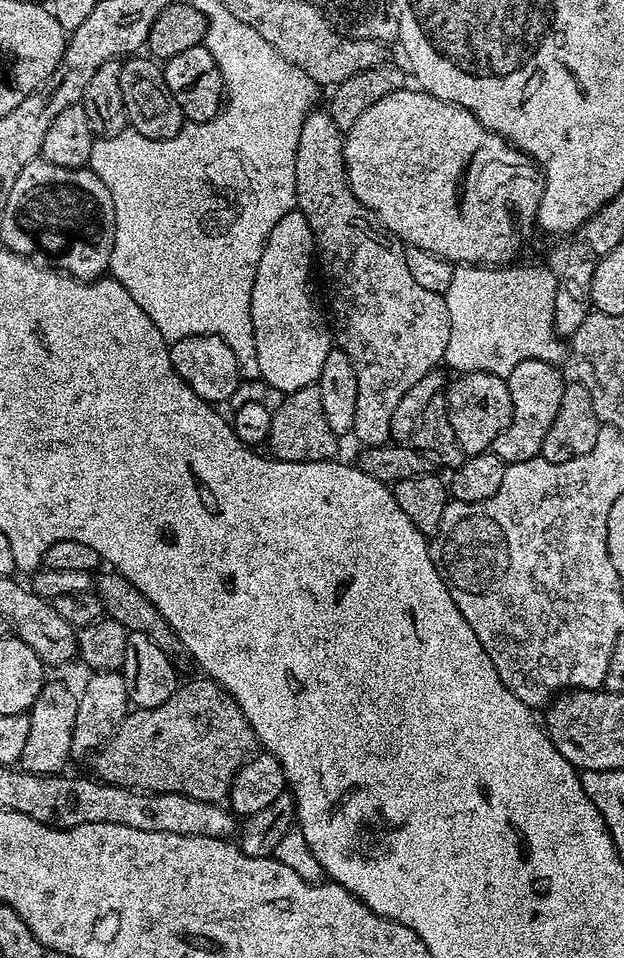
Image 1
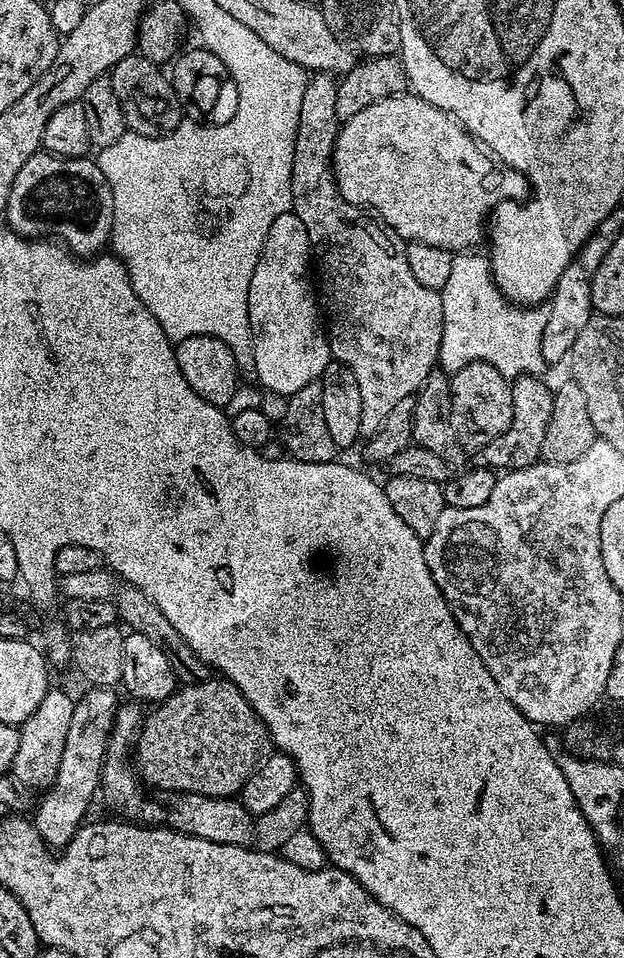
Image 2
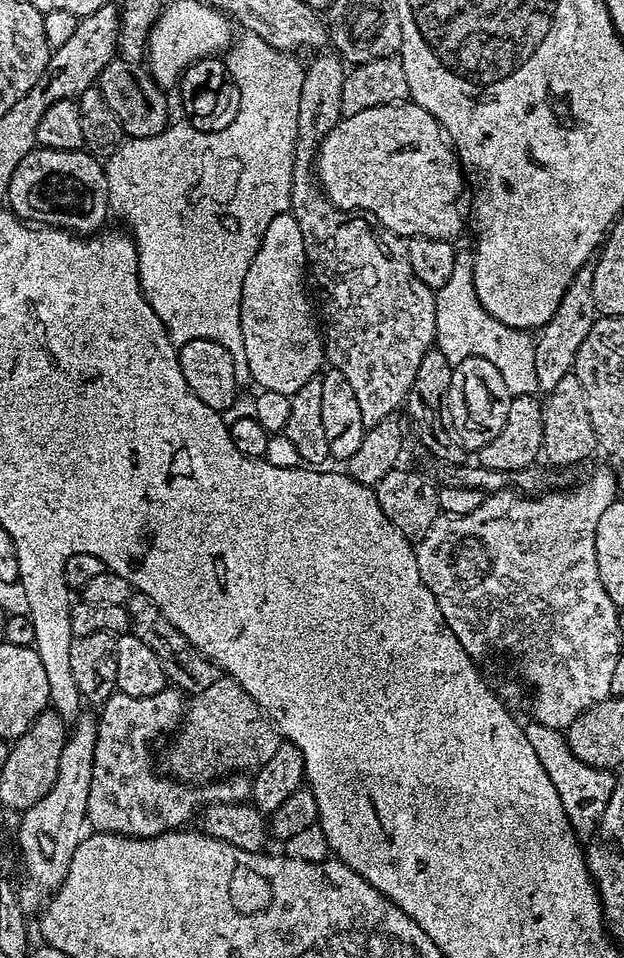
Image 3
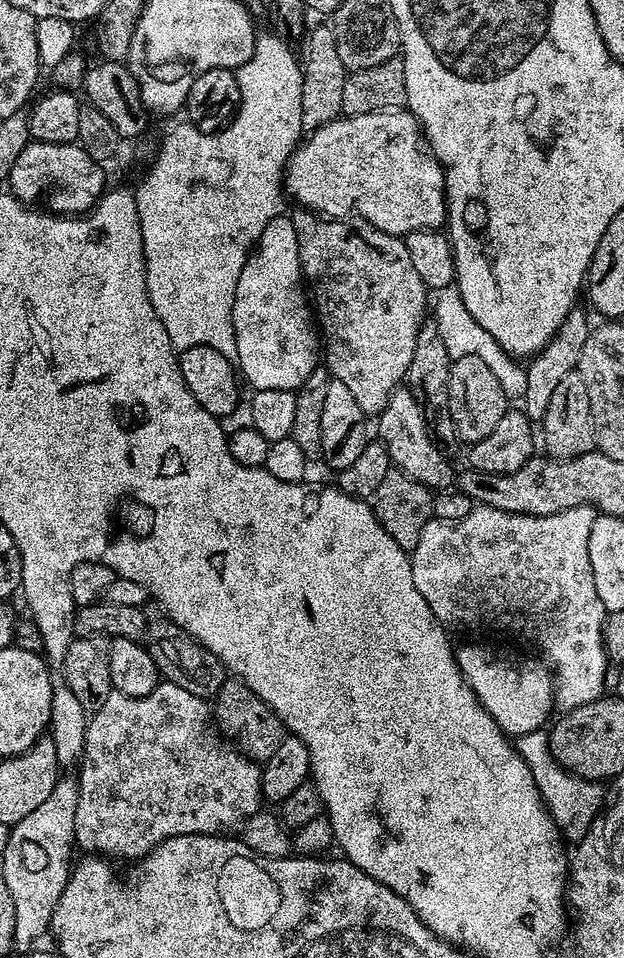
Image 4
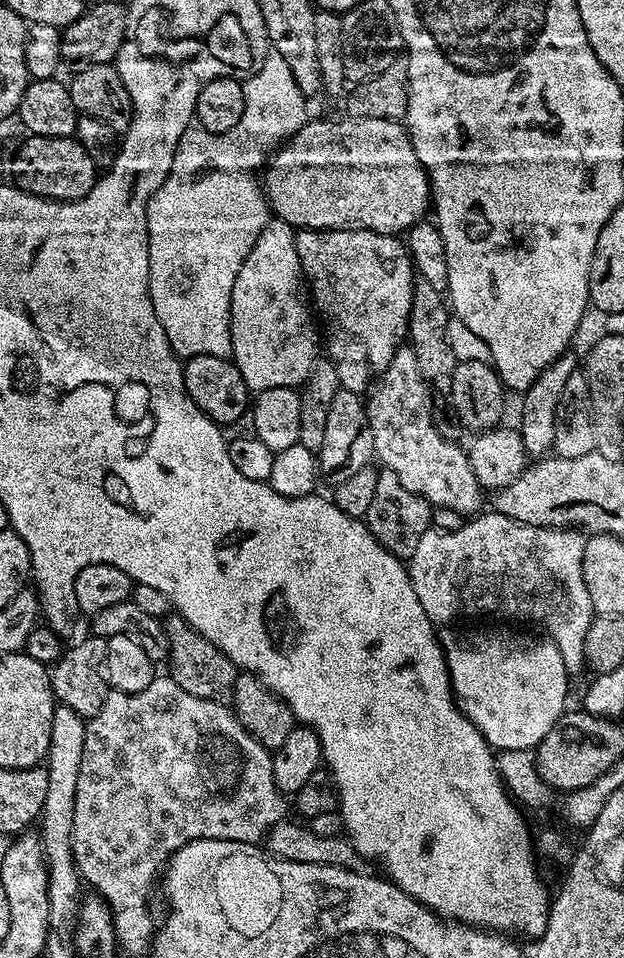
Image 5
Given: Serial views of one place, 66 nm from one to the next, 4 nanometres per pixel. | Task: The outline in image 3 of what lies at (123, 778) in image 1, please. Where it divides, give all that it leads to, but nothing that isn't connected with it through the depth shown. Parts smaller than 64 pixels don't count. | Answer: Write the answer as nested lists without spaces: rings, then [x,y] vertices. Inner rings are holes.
[[[221,675],[207,690],[195,693],[185,703],[184,719],[178,731],[171,737],[172,745],[164,752],[164,768],[173,780],[189,786],[211,784],[213,780],[233,774],[248,774],[261,768],[278,750],[282,737],[276,730],[275,724],[265,716],[264,711],[238,686],[231,676]]]

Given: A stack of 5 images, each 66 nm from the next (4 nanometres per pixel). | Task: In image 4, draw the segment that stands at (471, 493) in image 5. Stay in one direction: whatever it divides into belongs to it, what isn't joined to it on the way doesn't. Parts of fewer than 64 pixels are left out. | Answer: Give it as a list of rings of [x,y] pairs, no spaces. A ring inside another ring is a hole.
[[[401,386],[393,390],[386,406],[380,411],[378,423],[380,423],[379,443],[386,446],[393,465],[399,471],[405,472],[412,480],[425,484],[429,490],[444,490],[453,483],[454,471],[452,472],[447,458],[444,457],[447,455],[432,439],[432,433],[429,432],[424,417],[424,407],[416,401],[416,395],[411,388]]]

